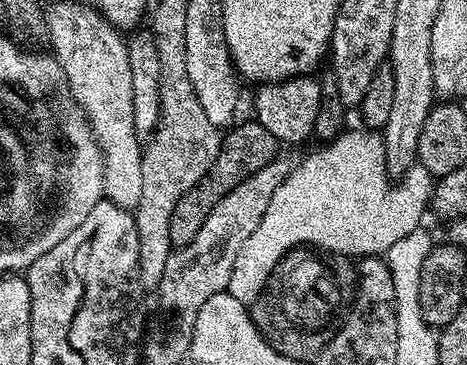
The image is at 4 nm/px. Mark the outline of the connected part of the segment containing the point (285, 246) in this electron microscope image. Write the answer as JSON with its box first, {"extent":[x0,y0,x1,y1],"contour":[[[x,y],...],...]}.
{"extent":[226,129,434,306],"contour":[[[347,129],[321,148],[324,148],[321,152],[312,152],[301,164],[297,163],[282,186],[274,190],[274,198],[270,198],[270,206],[266,206],[266,214],[262,214],[258,230],[254,230],[254,234],[246,238],[246,242],[240,247],[238,258],[234,258],[234,270],[230,270],[230,282],[226,291],[238,298],[238,302],[251,306],[266,286],[267,278],[275,270],[275,264],[292,249],[321,244],[332,252],[354,255],[355,258],[382,256],[396,241],[421,227],[434,187],[434,178],[423,167],[413,165],[399,183],[394,183],[388,174],[384,139],[371,129]]]}

